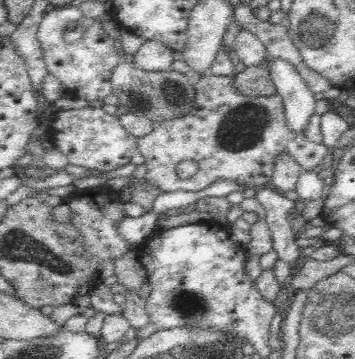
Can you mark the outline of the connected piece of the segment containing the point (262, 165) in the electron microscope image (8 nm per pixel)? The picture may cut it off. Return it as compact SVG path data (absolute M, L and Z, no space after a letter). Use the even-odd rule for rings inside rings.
M207 73L199 81L194 81L195 101L191 113L181 115L173 121L157 121L152 123L152 130L143 137L138 138L138 151L145 157L144 165L147 166L145 182L161 192L173 191L197 192L210 187L217 181L231 181L241 186L262 187L269 186L275 168L275 160L279 153L286 151L304 172L313 170L320 165L321 160L327 155L327 146L309 140L303 134L291 134L291 128L284 119L284 104L281 95L277 92L271 97L252 97L243 95L233 86L232 77L216 77ZM191 159L199 166L199 171L190 179L180 179L176 168L182 161Z

